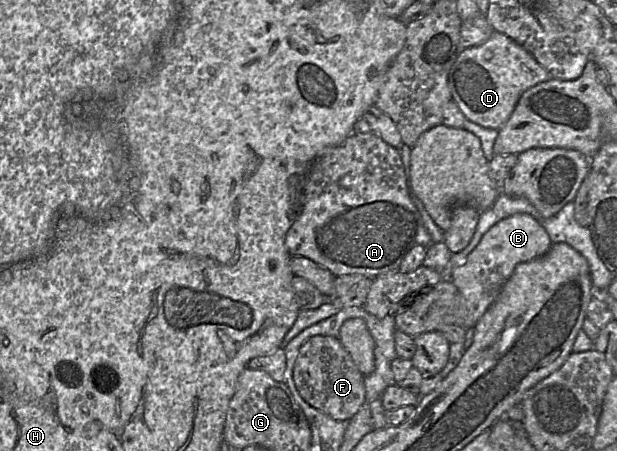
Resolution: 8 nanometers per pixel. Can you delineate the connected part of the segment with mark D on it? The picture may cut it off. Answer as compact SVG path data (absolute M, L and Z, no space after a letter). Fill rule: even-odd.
M494 31L484 44L461 51L449 73L449 86L452 99L467 119L485 128L500 130L524 92L551 78L525 48Z

